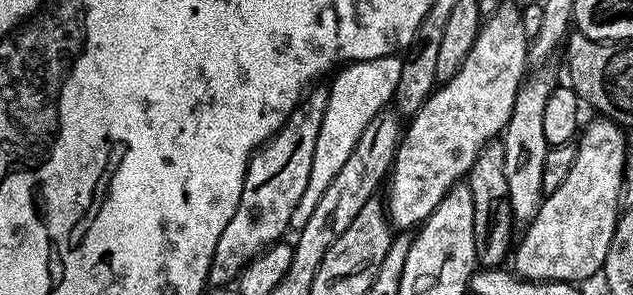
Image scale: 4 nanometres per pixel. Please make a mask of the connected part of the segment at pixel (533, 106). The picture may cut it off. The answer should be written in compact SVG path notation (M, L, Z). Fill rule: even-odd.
M535 69L524 78L517 97L513 101L513 113L503 130L501 142L505 149L505 185L509 185L511 218L516 224L526 225L539 211L545 198L541 185L541 172L545 169L547 142L544 132L545 104L549 93L557 86L557 79L547 69Z

